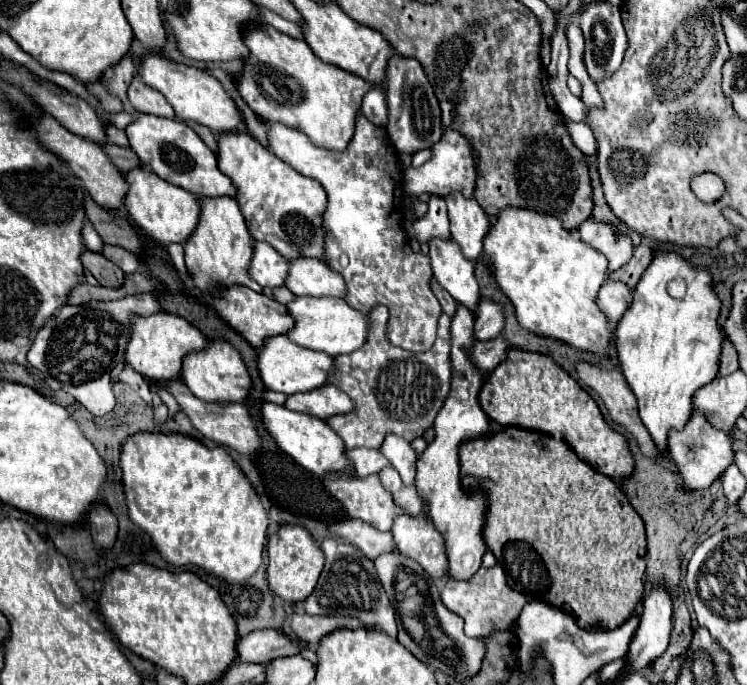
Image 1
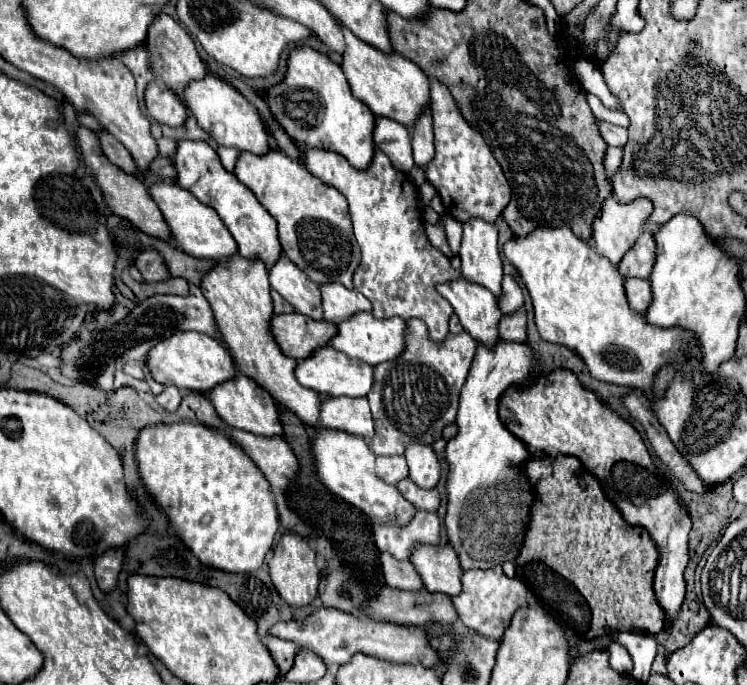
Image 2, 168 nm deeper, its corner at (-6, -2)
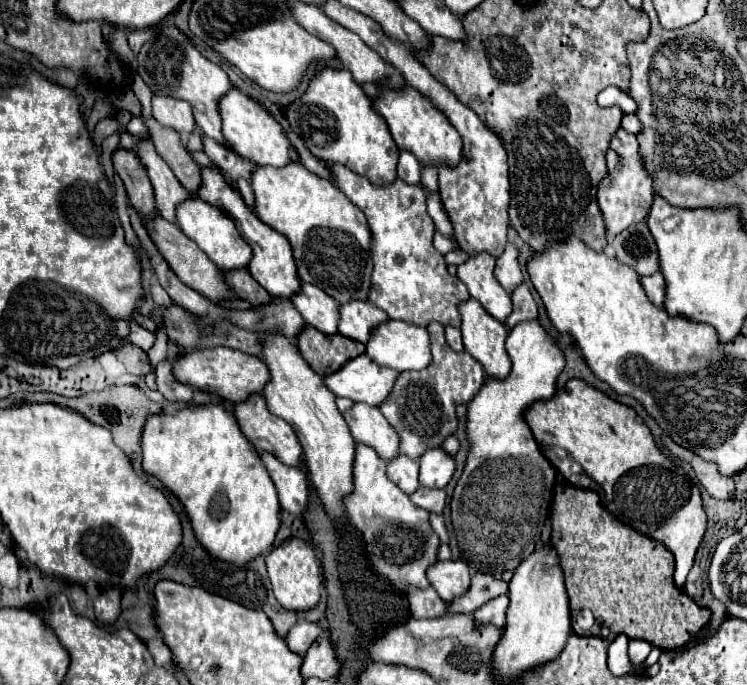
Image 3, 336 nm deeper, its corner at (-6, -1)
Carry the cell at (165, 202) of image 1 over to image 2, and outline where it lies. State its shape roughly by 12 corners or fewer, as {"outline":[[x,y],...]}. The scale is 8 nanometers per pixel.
{"outline":[[177,183],[151,185],[181,251],[237,253],[217,211]]}

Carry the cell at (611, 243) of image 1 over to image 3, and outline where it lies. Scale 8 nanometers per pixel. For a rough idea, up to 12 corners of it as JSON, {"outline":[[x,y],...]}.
{"outline":[[635,134],[611,148],[623,166],[599,184],[609,240],[647,218],[655,198]]}

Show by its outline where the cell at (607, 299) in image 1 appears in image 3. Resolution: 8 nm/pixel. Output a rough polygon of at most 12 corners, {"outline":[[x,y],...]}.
{"outline":[[661,272],[641,278],[647,298],[663,306],[665,280]]}

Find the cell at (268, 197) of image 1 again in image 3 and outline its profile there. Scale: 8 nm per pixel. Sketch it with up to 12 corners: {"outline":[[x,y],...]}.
{"outline":[[299,162],[255,166],[259,220],[287,236],[301,282],[367,300],[371,232]]}

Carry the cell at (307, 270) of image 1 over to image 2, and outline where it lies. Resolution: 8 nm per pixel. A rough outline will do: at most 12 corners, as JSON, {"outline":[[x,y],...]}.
{"outline":[[339,283],[321,285],[325,321],[371,311],[359,291]]}

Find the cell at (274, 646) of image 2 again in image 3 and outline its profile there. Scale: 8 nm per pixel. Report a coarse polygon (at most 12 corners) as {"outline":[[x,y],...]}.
{"outline":[[297,622],[287,632],[287,646],[295,654],[325,634],[317,622]]}

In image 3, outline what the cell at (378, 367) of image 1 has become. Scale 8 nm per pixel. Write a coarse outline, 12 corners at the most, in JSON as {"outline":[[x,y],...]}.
{"outline":[[431,322],[431,364],[401,372],[381,414],[419,460],[457,428],[481,364]]}

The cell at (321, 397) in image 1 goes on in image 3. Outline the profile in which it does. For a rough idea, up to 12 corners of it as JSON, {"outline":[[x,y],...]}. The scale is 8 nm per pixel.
{"outline":[[377,406],[343,412],[353,440],[395,458],[399,436]]}

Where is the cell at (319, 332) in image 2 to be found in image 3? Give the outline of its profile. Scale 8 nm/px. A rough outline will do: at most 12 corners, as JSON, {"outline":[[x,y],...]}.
{"outline":[[305,326],[297,336],[301,356],[327,374],[365,344]]}

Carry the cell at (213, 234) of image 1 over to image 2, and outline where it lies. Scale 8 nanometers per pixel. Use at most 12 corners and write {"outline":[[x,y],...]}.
{"outline":[[241,255],[201,291],[237,369],[305,427],[319,393],[271,335],[265,265]]}

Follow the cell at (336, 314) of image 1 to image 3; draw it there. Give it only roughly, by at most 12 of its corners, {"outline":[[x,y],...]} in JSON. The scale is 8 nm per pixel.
{"outline":[[401,320],[371,330],[365,354],[393,370],[431,362],[429,334]]}

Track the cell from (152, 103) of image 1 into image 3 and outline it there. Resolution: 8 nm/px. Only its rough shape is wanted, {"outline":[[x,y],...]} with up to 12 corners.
{"outline":[[153,96],[153,118],[189,136],[195,130],[191,106]]}

